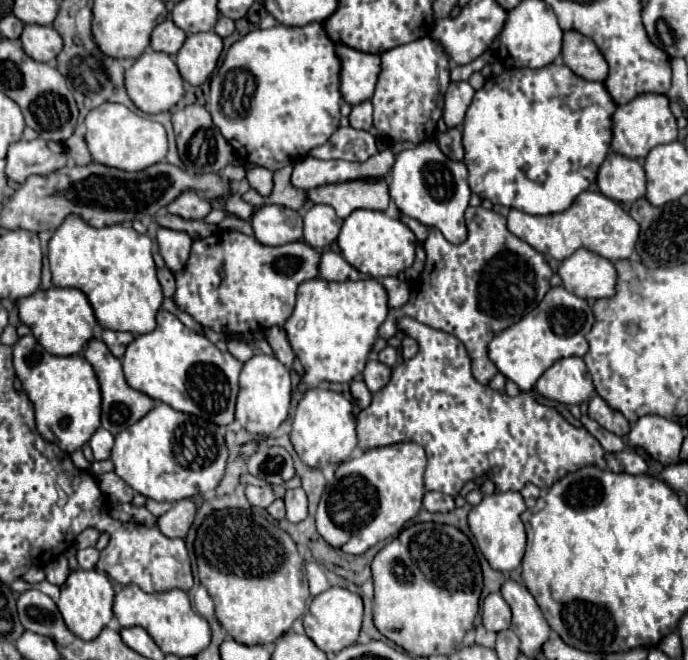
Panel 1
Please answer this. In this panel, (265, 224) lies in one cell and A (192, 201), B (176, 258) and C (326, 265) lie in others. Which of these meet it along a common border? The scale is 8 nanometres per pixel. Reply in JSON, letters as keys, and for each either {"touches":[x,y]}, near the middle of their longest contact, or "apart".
{"A":"apart","B":"apart","C":"apart"}

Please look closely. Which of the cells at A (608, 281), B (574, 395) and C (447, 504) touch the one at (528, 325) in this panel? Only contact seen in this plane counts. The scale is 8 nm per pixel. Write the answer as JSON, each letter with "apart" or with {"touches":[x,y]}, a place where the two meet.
{"A":{"touches":[573,293]},"B":{"touches":[553,364]},"C":"apart"}

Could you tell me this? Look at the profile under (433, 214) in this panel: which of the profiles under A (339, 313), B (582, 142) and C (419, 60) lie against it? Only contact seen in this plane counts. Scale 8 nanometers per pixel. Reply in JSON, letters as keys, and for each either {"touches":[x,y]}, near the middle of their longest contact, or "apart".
{"A":"apart","B":{"touches":[467,176]},"C":{"touches":[424,140]}}

